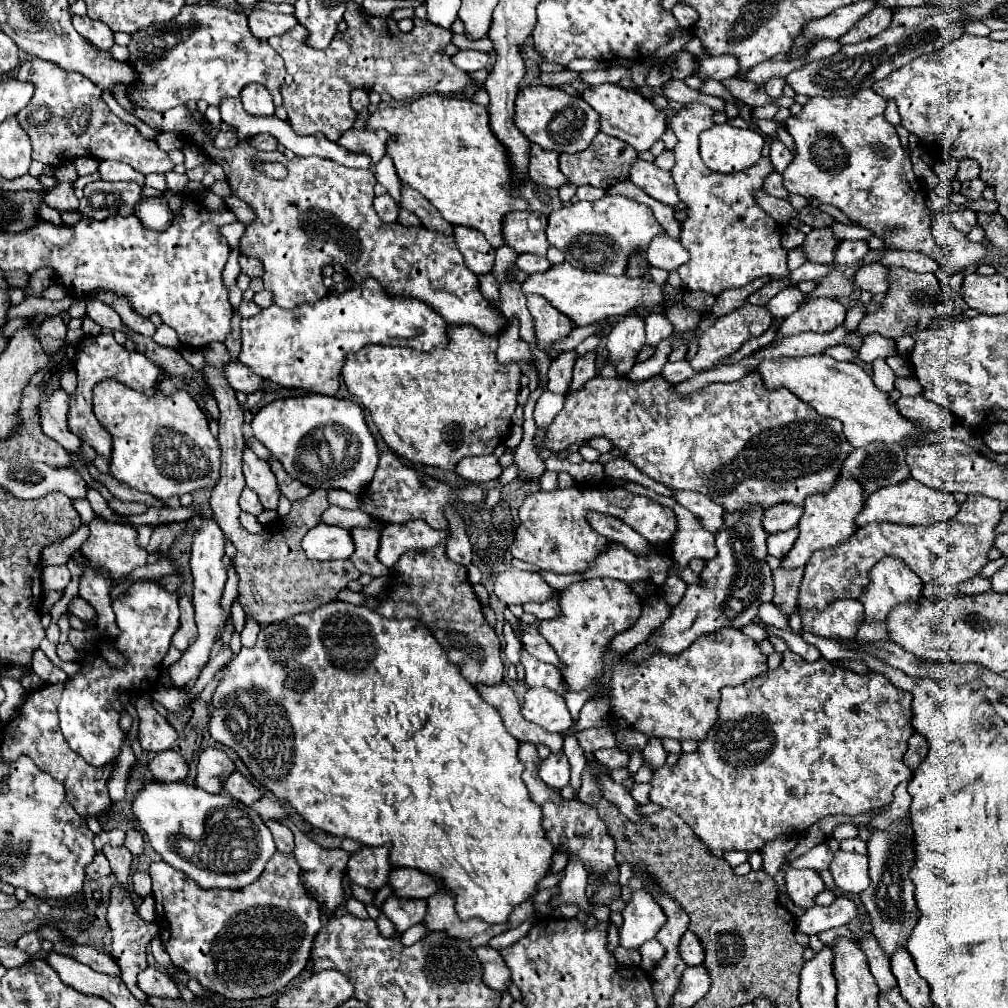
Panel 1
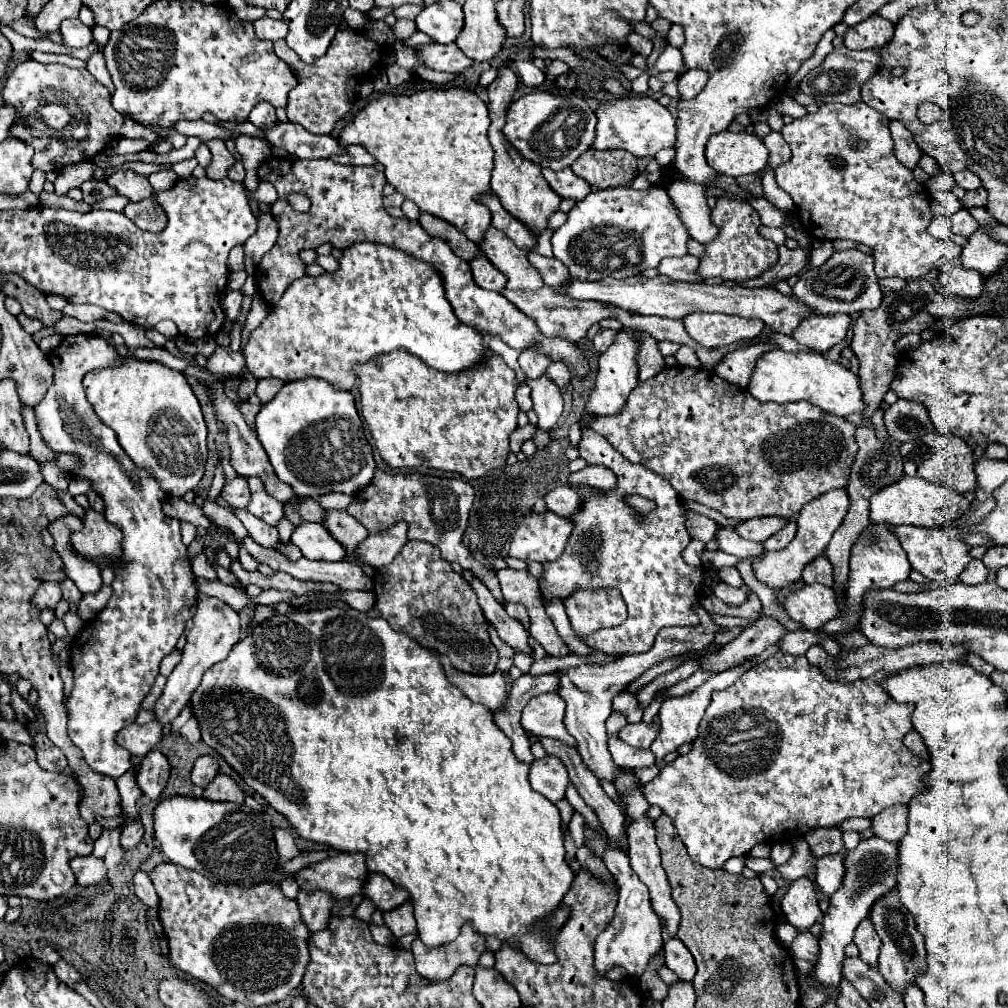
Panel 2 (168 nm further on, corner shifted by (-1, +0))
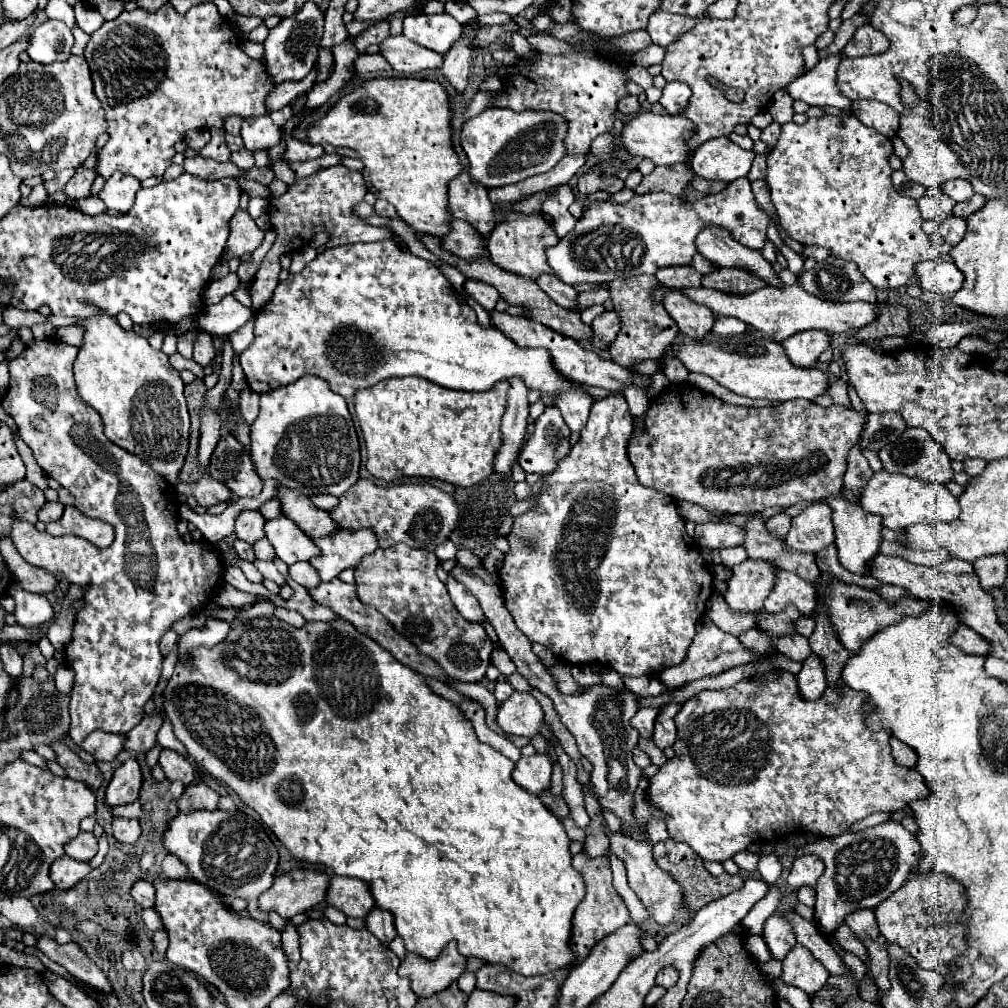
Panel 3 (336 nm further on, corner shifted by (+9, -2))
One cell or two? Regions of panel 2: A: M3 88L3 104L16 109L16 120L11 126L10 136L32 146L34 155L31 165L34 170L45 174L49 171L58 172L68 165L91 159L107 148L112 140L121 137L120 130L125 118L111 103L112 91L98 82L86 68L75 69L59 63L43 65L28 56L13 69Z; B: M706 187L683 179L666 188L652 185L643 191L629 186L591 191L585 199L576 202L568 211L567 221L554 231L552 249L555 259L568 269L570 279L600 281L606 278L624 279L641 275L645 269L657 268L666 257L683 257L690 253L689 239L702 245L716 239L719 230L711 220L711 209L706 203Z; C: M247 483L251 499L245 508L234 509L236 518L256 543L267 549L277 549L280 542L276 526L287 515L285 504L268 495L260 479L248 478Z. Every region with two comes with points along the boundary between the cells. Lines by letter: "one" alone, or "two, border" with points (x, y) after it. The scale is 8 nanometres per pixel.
A: one
B: two, border (665, 188), (678, 212), (679, 219), (691, 238)
C: two, border (245, 508), (267, 524), (272, 524), (275, 527)

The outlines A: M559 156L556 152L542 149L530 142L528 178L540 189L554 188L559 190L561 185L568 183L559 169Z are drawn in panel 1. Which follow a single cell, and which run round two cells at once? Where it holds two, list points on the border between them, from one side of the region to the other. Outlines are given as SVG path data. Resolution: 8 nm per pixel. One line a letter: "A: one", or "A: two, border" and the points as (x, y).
A: one

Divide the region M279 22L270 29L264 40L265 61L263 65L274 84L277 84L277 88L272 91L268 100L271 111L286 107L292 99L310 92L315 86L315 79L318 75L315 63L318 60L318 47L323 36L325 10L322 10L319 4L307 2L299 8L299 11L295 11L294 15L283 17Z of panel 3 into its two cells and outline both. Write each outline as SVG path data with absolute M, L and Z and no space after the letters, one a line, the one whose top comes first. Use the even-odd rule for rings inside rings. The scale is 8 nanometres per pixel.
M307 2L295 11L294 15L283 17L278 25L270 29L264 40L265 61L267 73L270 74L274 84L282 81L298 82L305 79L315 68L318 60L318 47L323 36L325 10L319 4Z
M313 68L313 71L310 71L310 74L305 79L301 79L301 81L282 81L280 84L277 84L277 88L269 96L268 104L270 110L280 110L286 107L292 99L299 97L300 94L310 92L315 86L317 75L317 70Z

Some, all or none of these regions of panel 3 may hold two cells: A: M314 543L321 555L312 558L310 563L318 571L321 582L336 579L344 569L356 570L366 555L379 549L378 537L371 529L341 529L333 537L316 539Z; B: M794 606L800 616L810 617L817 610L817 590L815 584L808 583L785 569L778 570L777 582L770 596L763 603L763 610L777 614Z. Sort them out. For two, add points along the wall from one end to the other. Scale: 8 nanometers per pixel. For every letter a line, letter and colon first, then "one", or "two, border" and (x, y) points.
A: one
B: one

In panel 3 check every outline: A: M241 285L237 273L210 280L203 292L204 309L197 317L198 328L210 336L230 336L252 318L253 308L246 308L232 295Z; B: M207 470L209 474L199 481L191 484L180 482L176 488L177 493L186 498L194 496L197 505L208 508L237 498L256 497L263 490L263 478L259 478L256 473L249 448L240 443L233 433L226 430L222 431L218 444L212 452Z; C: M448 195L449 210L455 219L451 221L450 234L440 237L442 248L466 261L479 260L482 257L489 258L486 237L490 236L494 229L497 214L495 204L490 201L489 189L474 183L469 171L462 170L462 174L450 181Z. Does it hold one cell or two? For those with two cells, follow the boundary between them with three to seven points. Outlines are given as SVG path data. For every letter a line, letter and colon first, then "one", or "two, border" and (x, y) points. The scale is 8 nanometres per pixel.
A: two, border (231, 294), (225, 294), (215, 303), (204, 305)
B: two, border (208, 474), (222, 482), (234, 498)
C: two, border (455, 218), (467, 221), (485, 237)

